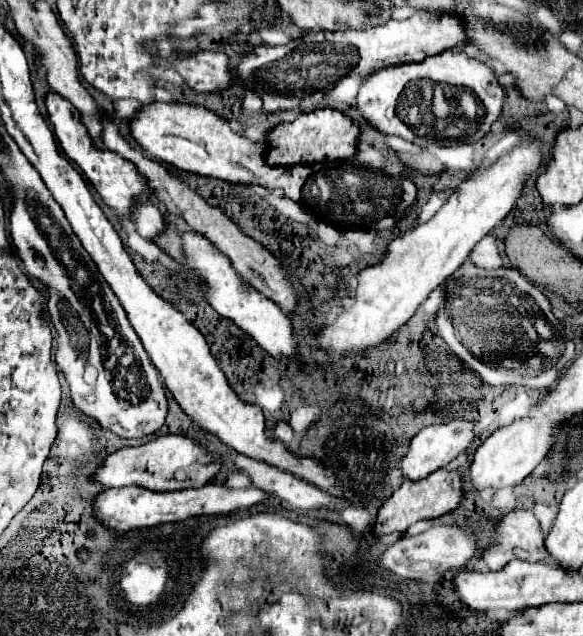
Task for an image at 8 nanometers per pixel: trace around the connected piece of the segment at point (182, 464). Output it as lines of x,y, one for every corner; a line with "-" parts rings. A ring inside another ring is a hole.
161,435
139,447
123,447
107,455
91,475
93,483
103,489
141,485
151,491
179,491
189,487
203,487
219,471
219,457
199,447
183,435

